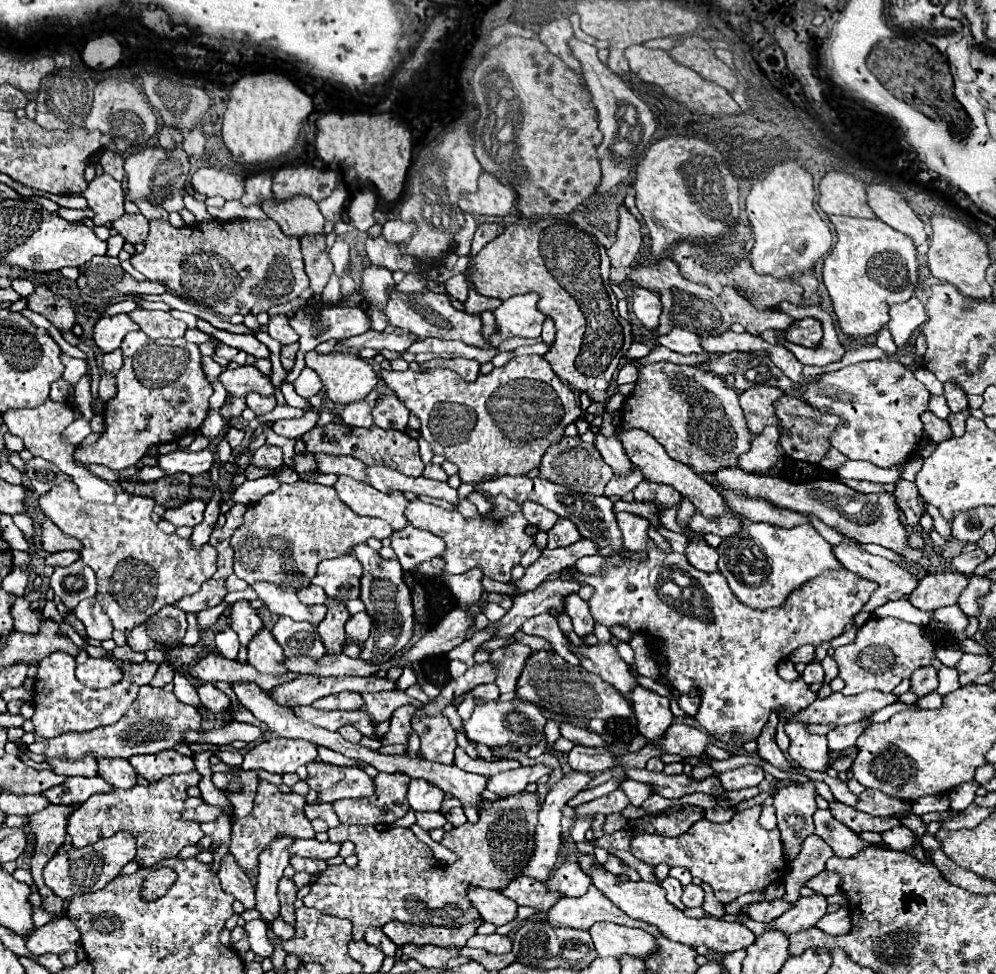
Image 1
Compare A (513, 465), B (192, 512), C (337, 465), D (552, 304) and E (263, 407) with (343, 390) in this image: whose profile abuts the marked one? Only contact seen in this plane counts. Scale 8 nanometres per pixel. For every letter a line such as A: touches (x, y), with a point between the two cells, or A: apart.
A: touches (378, 376)
B: apart
C: apart
D: apart
E: apart

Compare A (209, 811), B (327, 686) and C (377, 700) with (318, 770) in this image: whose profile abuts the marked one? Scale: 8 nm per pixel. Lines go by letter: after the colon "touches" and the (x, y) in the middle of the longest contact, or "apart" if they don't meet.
A: apart
B: apart
C: apart

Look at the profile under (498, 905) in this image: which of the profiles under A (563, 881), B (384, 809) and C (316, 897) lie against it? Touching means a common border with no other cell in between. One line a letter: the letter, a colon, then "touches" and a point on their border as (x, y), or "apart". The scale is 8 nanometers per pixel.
A: apart
B: apart
C: touches (470, 901)

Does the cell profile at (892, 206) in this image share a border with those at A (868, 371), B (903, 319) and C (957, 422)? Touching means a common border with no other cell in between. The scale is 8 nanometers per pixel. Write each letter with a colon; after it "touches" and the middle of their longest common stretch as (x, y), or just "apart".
A: apart
B: apart
C: apart

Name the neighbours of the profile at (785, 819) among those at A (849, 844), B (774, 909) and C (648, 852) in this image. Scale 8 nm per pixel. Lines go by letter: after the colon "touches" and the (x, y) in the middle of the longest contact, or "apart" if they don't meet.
A: touches (813, 821)
B: apart
C: touches (782, 845)

